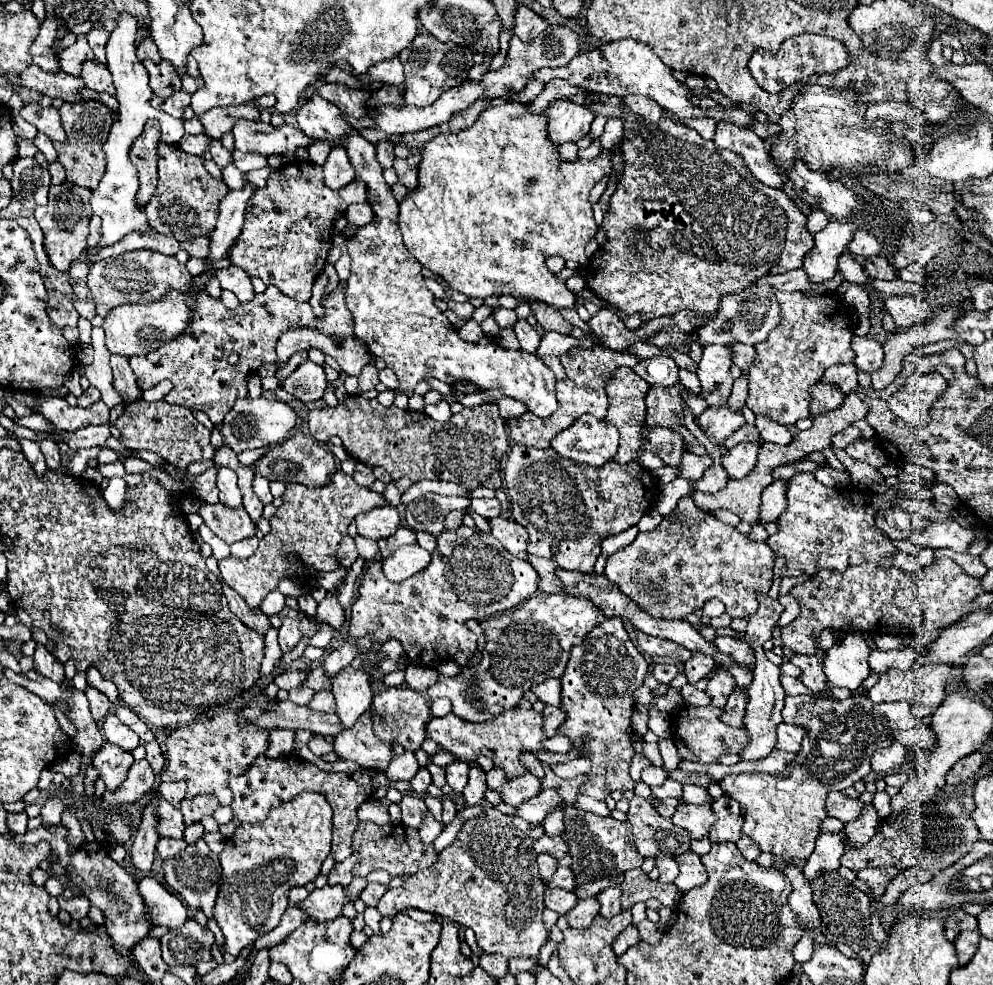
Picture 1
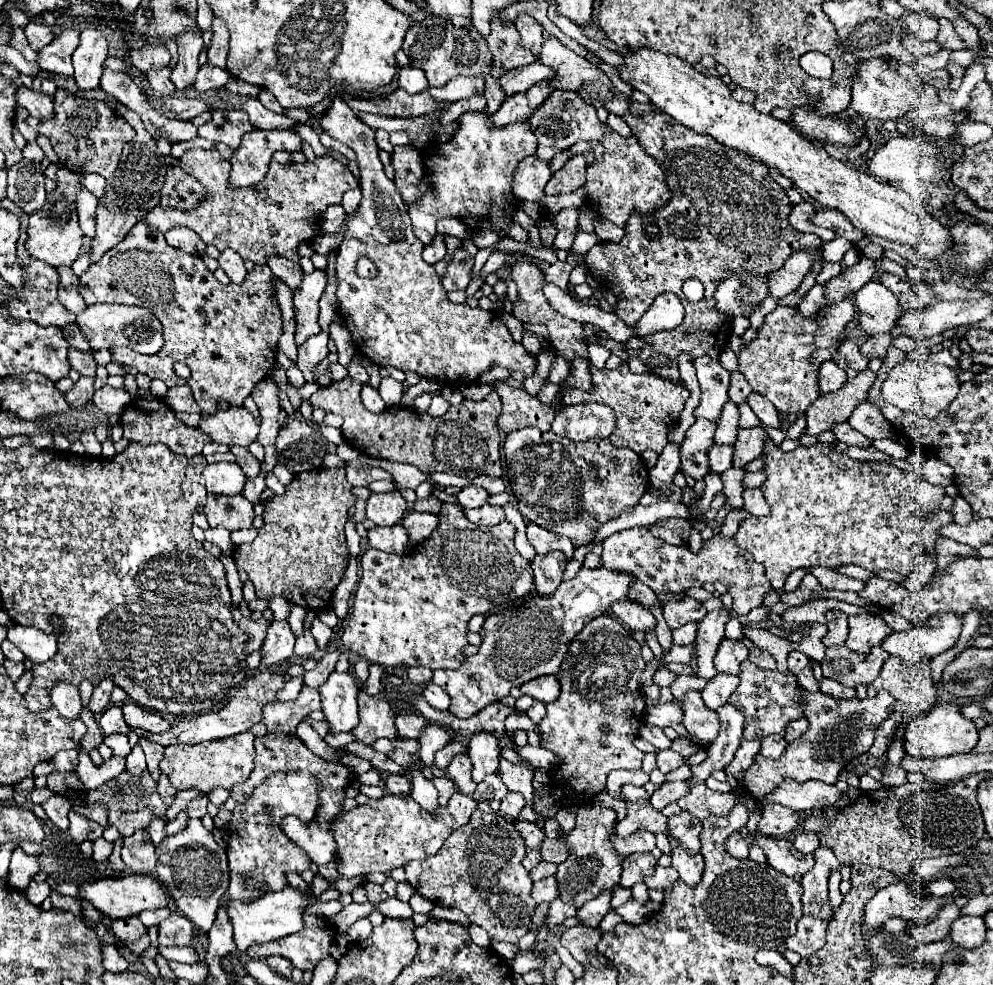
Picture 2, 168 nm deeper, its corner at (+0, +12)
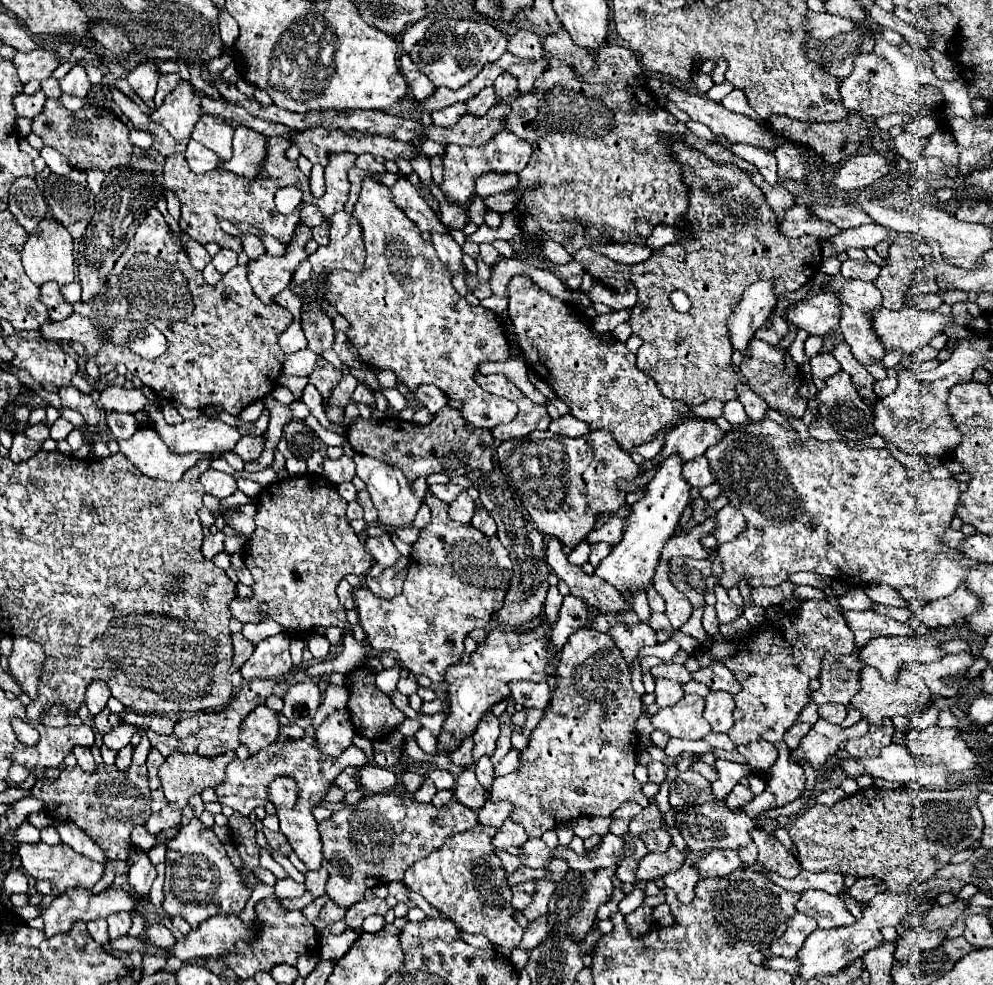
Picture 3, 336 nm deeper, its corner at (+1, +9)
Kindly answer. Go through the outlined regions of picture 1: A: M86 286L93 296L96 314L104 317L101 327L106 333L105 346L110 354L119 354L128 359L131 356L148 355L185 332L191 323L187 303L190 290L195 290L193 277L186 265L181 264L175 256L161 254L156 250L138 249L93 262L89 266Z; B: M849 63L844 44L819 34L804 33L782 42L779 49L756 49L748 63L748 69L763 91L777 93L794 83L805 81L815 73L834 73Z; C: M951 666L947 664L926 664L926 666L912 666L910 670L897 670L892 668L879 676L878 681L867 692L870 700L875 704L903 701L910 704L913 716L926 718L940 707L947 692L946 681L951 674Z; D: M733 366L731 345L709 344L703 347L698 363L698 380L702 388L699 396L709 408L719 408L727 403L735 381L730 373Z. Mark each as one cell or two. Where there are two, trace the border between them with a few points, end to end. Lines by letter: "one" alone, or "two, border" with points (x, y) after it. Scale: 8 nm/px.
A: two, border (187, 296), (184, 293), (172, 290), (151, 303), (123, 303), (116, 305), (105, 317)
B: one
C: one
D: one

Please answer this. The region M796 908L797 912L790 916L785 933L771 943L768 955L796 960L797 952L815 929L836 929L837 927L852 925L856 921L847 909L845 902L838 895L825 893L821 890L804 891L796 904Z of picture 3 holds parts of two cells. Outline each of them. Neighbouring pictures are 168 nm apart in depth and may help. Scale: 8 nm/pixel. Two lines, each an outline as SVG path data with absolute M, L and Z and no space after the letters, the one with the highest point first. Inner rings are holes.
M821 890L804 891L796 908L797 912L815 919L819 929L836 929L856 921L838 895Z
M795 912L789 918L785 933L771 943L768 955L796 960L797 952L817 928L815 919L801 912Z

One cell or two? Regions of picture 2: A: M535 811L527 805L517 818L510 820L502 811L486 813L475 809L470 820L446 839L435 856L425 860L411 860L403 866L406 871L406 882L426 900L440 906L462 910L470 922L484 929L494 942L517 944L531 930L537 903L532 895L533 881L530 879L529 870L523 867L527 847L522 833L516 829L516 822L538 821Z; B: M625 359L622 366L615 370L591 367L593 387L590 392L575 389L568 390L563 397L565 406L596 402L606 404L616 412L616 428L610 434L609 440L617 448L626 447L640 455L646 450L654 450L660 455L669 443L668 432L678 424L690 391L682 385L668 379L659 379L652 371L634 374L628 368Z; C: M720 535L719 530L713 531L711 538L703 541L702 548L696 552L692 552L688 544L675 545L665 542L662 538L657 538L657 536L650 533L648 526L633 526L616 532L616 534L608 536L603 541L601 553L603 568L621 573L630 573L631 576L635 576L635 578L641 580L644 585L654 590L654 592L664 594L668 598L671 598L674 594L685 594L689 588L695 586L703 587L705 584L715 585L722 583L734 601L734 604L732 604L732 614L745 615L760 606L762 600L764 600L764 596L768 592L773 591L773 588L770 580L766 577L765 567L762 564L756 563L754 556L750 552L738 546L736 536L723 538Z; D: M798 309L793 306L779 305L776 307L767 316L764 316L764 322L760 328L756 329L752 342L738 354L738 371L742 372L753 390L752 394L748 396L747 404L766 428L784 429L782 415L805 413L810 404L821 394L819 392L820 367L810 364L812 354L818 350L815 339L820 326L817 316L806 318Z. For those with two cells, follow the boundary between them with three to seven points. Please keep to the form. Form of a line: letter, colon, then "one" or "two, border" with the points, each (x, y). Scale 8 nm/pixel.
A: one
B: one
C: one
D: two, border (752, 391), (763, 395), (781, 415)

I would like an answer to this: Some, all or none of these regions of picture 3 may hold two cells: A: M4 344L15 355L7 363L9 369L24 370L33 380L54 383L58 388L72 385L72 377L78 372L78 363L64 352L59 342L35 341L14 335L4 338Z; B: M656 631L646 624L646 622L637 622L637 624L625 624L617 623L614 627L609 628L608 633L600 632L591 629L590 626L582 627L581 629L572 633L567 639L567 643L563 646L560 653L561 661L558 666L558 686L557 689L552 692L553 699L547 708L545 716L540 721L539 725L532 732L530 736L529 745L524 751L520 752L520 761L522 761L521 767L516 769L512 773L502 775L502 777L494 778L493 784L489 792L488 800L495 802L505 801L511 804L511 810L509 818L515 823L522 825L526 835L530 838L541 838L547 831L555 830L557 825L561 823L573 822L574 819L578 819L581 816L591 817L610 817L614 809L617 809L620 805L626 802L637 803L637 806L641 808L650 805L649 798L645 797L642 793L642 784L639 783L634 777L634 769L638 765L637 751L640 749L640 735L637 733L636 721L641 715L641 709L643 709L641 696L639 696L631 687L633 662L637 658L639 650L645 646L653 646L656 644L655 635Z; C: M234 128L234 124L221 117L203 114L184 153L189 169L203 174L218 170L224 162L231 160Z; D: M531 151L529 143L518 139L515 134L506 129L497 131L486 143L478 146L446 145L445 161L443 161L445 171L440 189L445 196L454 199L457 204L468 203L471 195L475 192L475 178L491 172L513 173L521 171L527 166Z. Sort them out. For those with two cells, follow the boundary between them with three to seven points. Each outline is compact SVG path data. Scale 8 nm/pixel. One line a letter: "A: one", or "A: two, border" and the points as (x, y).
A: one
B: two, border (608, 633), (612, 643), (620, 651), (621, 656), (631, 670)
C: two, border (192, 140), (197, 140), (206, 146), (223, 162)
D: one

